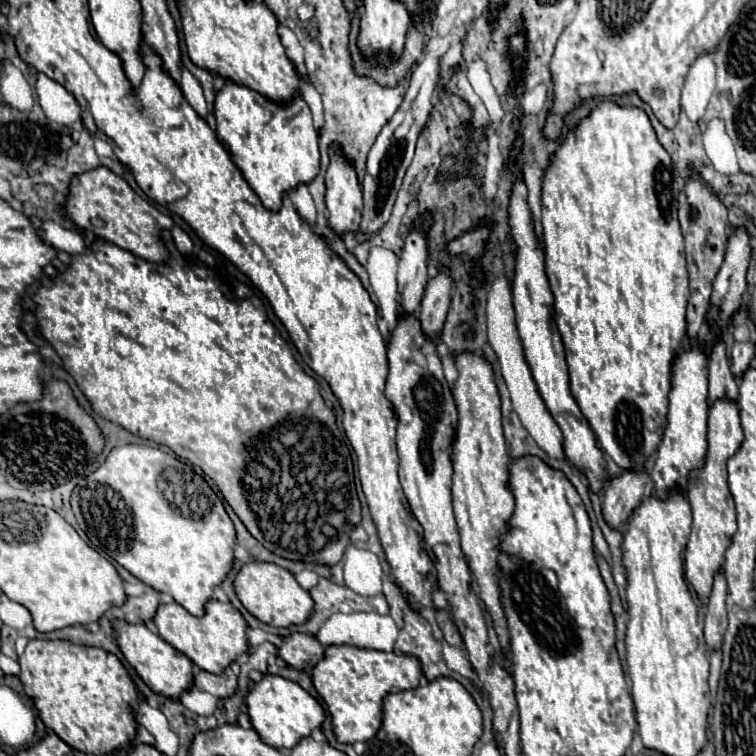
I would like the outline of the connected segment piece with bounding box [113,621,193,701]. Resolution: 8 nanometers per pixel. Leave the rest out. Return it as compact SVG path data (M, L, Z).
M115 621L113 627L117 633L117 645L121 647L125 659L157 695L179 701L181 693L191 689L191 685L193 685L193 661L187 655L183 655L181 651L171 647L159 635L151 633L145 625L129 625L125 621Z

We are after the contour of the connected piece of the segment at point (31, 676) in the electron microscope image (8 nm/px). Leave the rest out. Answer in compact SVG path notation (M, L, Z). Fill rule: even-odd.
M33 639L19 657L19 665L19 679L25 693L33 699L41 721L67 745L87 755L107 755L135 739L135 707L141 693L113 653L69 641Z

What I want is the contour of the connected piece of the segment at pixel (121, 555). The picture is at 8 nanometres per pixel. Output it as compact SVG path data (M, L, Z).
M121 445L115 447L105 463L95 473L87 475L73 491L71 505L79 527L87 533L99 553L115 559L155 591L169 593L191 615L201 617L205 613L205 603L213 597L213 589L229 575L235 561L235 527L221 499L217 495L213 499L213 495L207 481L177 457L147 445Z

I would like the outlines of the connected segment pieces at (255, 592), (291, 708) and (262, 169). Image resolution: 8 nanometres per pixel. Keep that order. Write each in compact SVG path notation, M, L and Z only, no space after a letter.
M251 561L243 565L239 575L235 577L235 591L243 607L271 627L303 625L309 619L309 613L313 613L313 599L309 597L309 593L295 581L293 573L277 567L275 563Z
M265 675L263 681L255 683L247 695L247 709L251 717L253 729L259 737L277 749L289 751L293 749L303 737L309 737L313 729L319 729L325 721L325 711L315 697L311 697L303 687L295 681L283 679L279 675Z
M225 79L223 89L217 91L213 113L221 145L265 207L277 211L289 187L309 183L319 173L317 129L301 95L295 95L289 103L277 103L245 85Z

